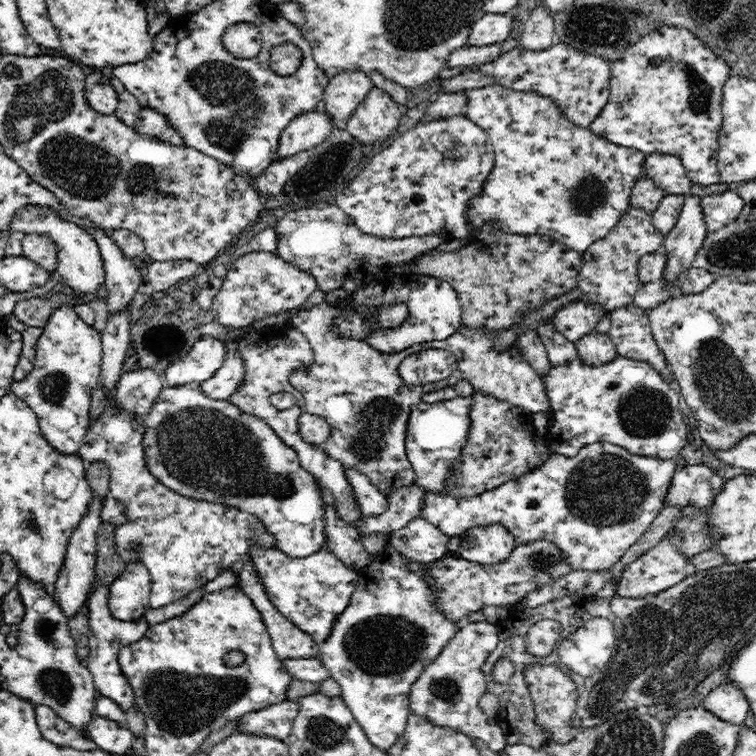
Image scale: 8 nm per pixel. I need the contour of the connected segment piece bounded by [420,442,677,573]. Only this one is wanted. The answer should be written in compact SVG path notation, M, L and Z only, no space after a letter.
M596 442L584 446L574 456L552 454L539 469L524 474L518 480L506 482L498 489L479 494L478 497L456 498L449 494L428 492L420 517L437 526L449 537L461 535L472 528L500 525L501 528L508 529L515 546L534 544L540 540L552 541L560 549L565 564L572 570L584 573L608 572L665 508L665 495L672 484L676 466L674 459L649 458L646 455L631 454L612 443Z

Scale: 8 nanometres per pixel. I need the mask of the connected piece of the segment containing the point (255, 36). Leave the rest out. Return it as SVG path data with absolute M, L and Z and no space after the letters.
M236 23L226 28L222 42L236 59L252 59L262 49L262 37L258 27L250 23Z

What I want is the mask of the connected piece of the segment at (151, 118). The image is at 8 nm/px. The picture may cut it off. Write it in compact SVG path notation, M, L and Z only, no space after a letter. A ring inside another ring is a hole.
M152 108L142 109L133 126L143 135L156 137L176 146L186 145L186 139L182 137L182 133L170 121L170 118L167 118L167 115L162 112L152 110Z

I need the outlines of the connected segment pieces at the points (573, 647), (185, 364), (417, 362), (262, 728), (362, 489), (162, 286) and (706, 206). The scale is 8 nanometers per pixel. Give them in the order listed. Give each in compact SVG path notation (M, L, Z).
M592 617L559 644L559 660L578 676L591 677L608 666L616 651L616 640L614 624L610 620Z
M202 335L186 357L175 360L164 370L168 386L203 383L215 375L226 358L225 341Z
M428 349L409 354L398 366L398 374L402 375L408 385L428 384L444 380L456 370L456 357L444 349Z
M298 700L282 701L268 705L266 709L246 714L240 718L236 733L264 735L278 741L286 741L298 715Z
M345 466L348 480L354 487L356 500L359 500L360 511L366 517L376 517L388 510L388 500L385 494L372 484L366 474Z
M148 261L148 284L154 291L166 290L178 282L188 282L199 264L194 261Z
M734 186L722 193L705 196L702 199L702 207L708 234L735 221L743 204L744 201L735 193Z

